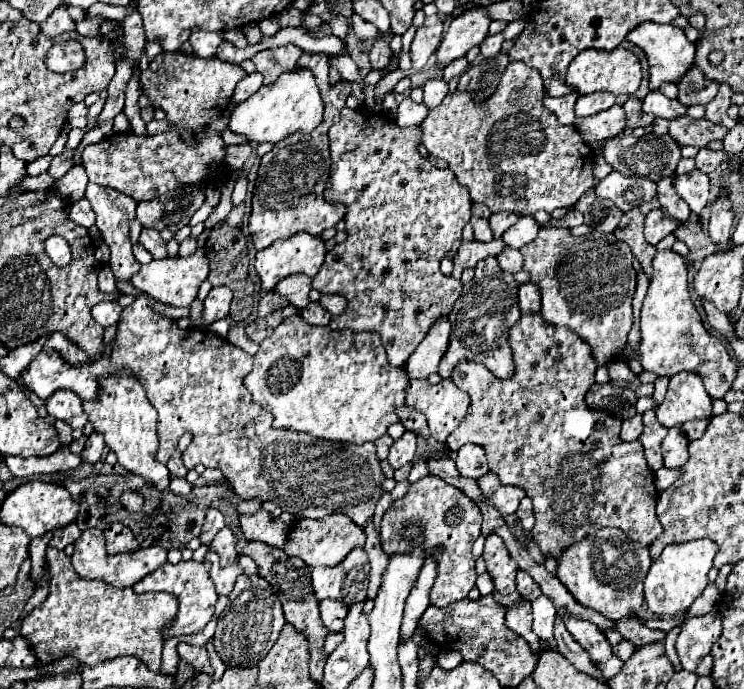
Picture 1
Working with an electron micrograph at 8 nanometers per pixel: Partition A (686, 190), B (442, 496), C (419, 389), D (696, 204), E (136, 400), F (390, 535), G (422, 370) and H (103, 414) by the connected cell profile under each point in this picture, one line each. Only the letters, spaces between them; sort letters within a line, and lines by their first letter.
A D
B F
C
E H
G

